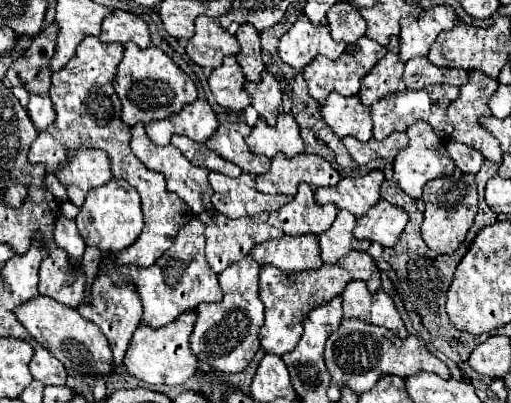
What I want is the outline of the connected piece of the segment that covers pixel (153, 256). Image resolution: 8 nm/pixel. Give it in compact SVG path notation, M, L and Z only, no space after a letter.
M86 36L80 46L76 48L76 54L68 60L64 68L52 74L52 88L50 88L50 100L56 110L56 120L46 130L38 134L38 138L32 142L28 160L32 164L46 164L46 172L56 174L60 168L68 164L68 152L84 150L84 148L98 148L104 150L112 164L112 176L126 180L130 186L134 186L142 198L142 212L144 212L144 228L138 240L118 252L110 254L110 262L118 268L126 266L152 266L174 242L176 232L180 226L184 226L188 220L194 218L190 208L174 196L174 192L166 190L164 176L158 172L148 170L130 148L130 126L122 120L122 104L118 100L118 94L114 92L114 76L118 70L118 64L122 60L124 44L112 42L104 44L96 36Z

